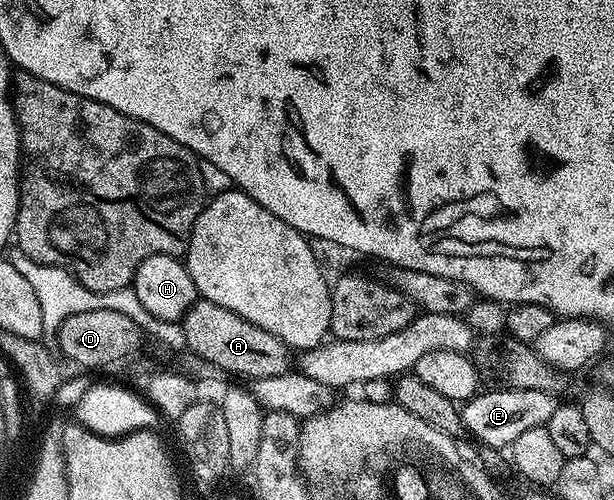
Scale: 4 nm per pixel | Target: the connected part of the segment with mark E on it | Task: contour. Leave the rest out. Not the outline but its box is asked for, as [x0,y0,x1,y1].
[460,389,559,449]

